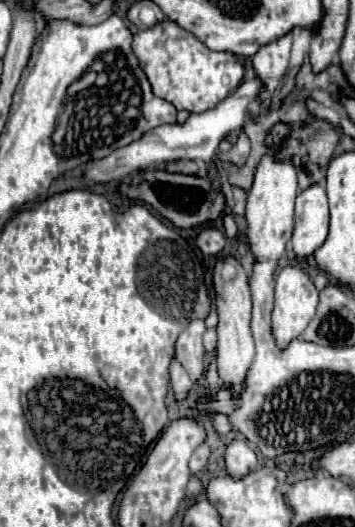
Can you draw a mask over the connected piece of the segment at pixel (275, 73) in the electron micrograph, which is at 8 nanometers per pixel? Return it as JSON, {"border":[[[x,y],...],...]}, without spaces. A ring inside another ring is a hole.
{"border":[[[291,34],[263,46],[253,56],[255,74],[261,76],[261,80],[265,80],[265,92],[261,92],[261,98],[271,98],[273,92],[279,88],[289,68],[289,52],[291,52]]]}

